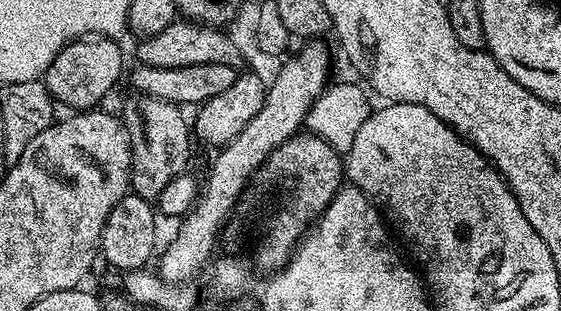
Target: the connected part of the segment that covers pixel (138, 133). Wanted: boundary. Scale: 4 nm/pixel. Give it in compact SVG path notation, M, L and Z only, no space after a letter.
M143 95L133 96L133 101L122 112L125 129L128 130L128 142L132 148L132 176L130 189L135 196L155 202L162 195L162 187L170 183L178 174L185 172L188 166L188 133L190 137L190 121L184 118L185 110L175 101L163 101Z

